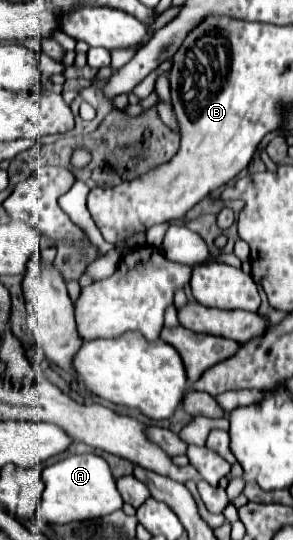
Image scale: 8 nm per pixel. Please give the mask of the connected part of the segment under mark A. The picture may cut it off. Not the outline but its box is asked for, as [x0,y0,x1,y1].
[39,454,123,524]

